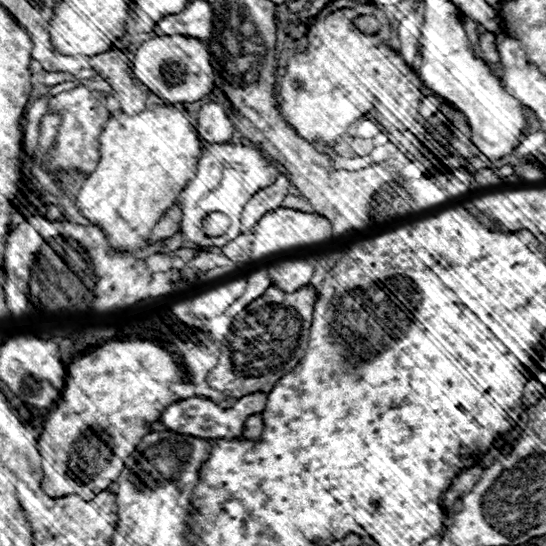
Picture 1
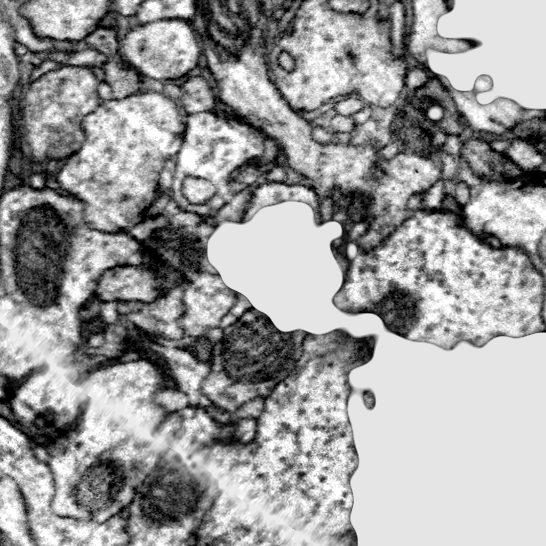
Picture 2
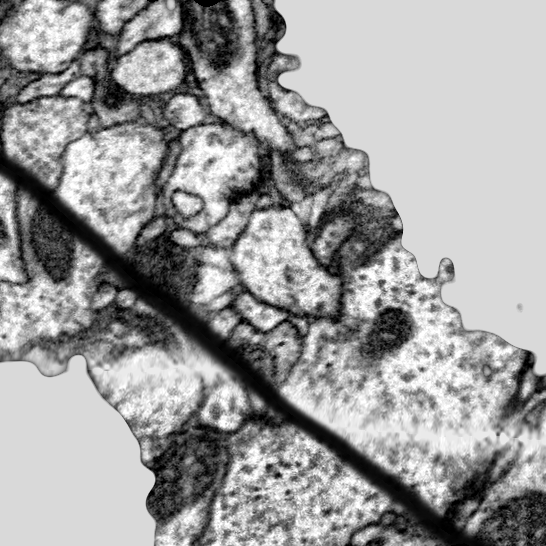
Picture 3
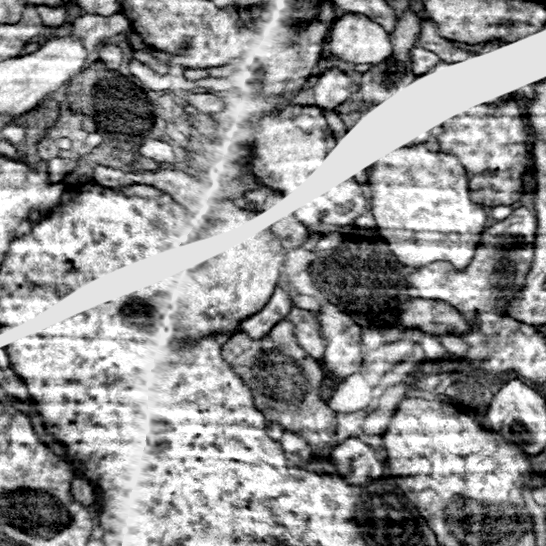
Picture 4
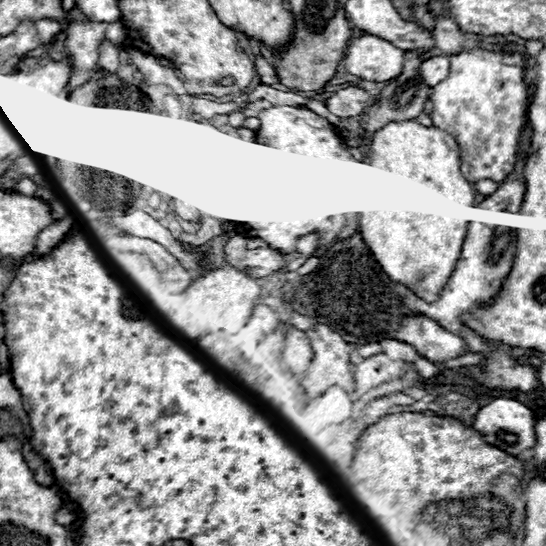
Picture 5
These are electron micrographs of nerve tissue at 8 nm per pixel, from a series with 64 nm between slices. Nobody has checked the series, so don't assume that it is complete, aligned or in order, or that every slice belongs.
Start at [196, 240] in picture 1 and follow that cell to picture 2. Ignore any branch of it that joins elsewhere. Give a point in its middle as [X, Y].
[215, 146]

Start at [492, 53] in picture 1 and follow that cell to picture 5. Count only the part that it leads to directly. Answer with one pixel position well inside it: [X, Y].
[48, 28]

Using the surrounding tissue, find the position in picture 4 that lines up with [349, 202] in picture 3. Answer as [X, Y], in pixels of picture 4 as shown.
[173, 167]

